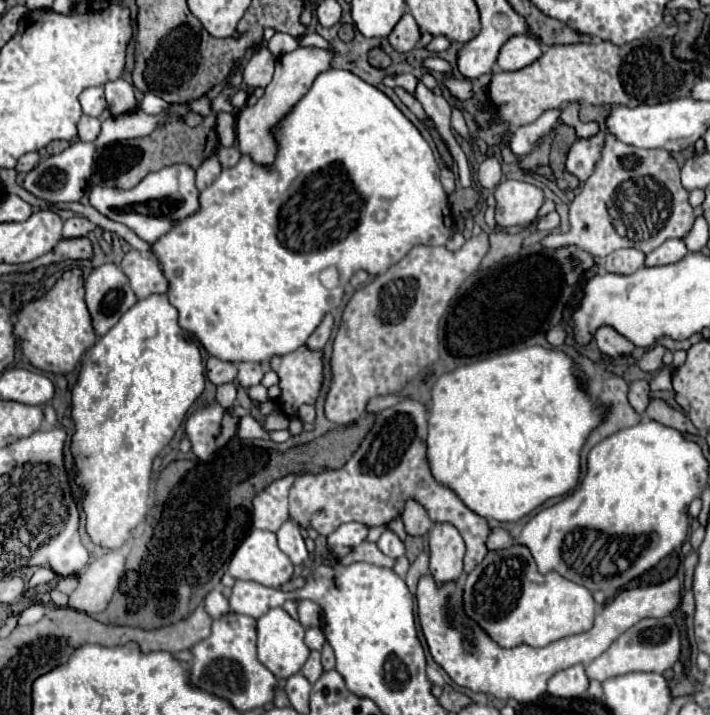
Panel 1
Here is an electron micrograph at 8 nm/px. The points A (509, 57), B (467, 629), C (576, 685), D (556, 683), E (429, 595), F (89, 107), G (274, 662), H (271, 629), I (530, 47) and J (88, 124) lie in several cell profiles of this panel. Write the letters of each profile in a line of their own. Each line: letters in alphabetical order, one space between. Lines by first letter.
A I
B E
C D
F
G H
J

